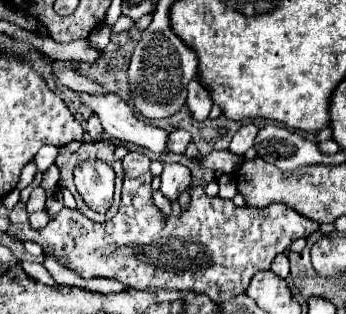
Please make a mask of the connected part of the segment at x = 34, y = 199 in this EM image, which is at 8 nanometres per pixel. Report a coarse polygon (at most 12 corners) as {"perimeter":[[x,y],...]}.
{"perimeter":[[38,186],[27,204],[28,213],[44,210],[45,190]]}

